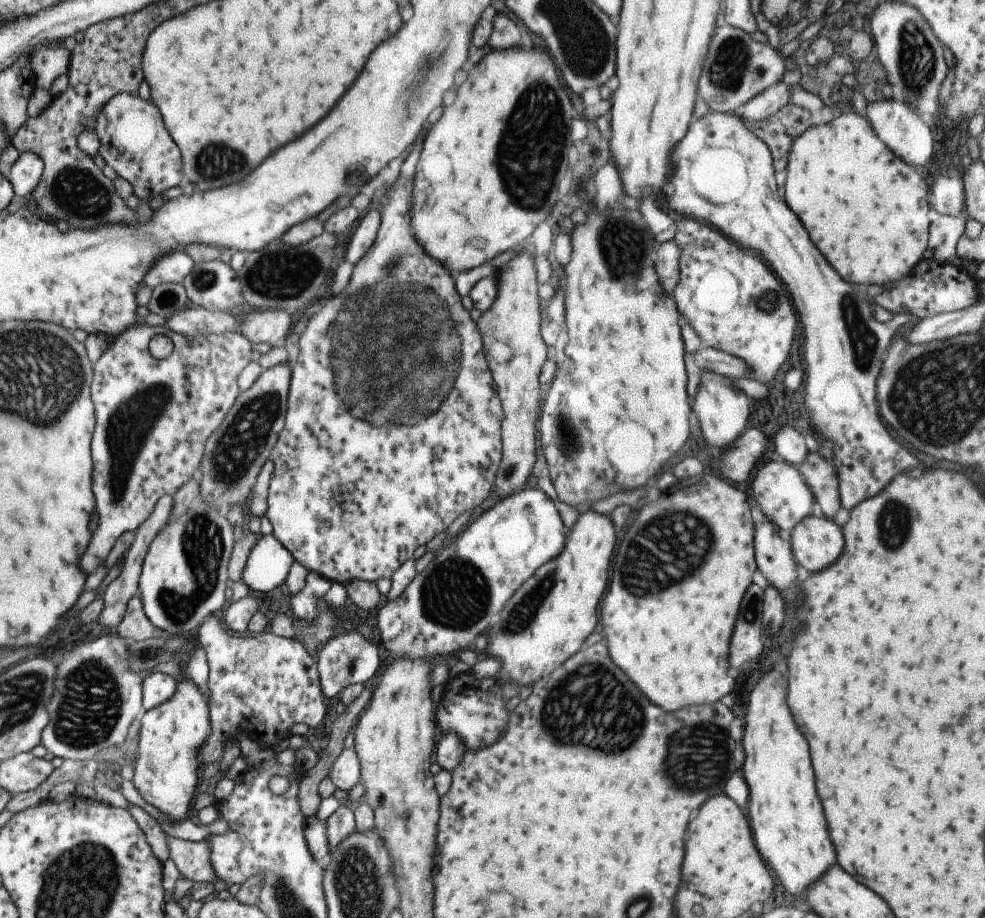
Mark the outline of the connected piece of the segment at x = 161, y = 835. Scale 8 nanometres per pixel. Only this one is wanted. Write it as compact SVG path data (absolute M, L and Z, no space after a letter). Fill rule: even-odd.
M127 803L127 812L133 817L139 830L145 835L150 849L161 862L168 858L168 836L159 827L159 824L145 810L132 803Z

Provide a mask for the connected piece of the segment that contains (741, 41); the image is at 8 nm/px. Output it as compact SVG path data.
M726 22L716 26L710 38L697 81L697 98L711 111L738 115L749 99L781 81L785 72L785 58L780 49L755 41L746 32Z

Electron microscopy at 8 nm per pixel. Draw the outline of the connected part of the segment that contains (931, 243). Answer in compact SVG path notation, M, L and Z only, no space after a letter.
M938 215L928 226L927 248L936 261L947 261L956 254L956 242L962 235L965 220L962 217Z

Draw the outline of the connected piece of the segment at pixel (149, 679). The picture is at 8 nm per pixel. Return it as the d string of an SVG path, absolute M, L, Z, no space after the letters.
M151 671L141 676L140 691L143 710L149 710L166 701L175 690L177 680L159 671Z

